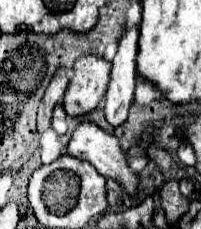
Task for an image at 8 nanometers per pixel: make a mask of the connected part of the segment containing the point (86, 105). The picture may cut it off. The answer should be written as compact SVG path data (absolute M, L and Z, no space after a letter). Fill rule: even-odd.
M77 58L73 66L73 80L65 92L63 108L69 116L87 116L103 100L109 84L111 64L105 58Z

